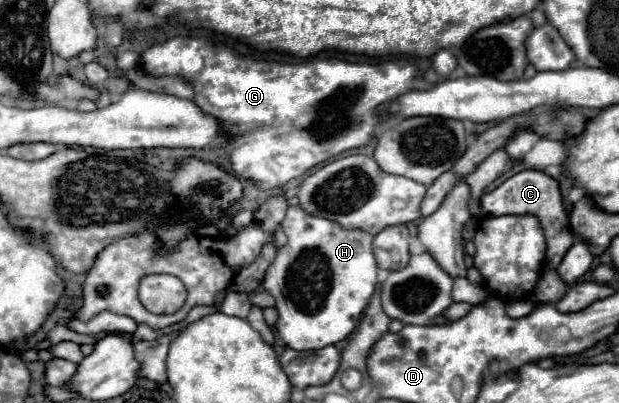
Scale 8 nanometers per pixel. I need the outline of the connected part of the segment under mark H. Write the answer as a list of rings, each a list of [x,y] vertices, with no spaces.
[[[290,207],[282,229],[288,237],[286,245],[278,247],[276,259],[270,263],[262,287],[274,297],[278,321],[276,331],[280,339],[296,351],[316,351],[320,347],[336,345],[344,341],[356,327],[358,317],[366,309],[374,289],[376,289],[376,261],[372,255],[372,235],[360,229],[344,229],[340,223],[332,223],[332,219],[320,219],[316,215],[308,215],[302,207]]]

